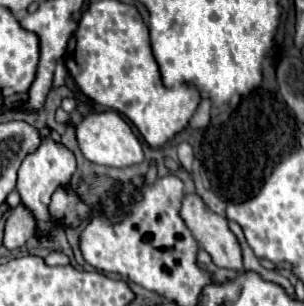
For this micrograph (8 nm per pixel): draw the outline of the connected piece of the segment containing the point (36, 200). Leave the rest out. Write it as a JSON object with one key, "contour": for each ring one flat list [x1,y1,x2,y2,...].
{"contour":[[43,138,37,152,29,154,21,168,19,168,19,180,17,180,17,192,21,196,21,204,33,214,35,218,35,236,37,238,51,238,53,232,63,228,63,220,53,220,49,214,49,202,55,190,67,188,71,182,71,176,75,172,75,156,69,152,63,144,55,144,51,138]]}

